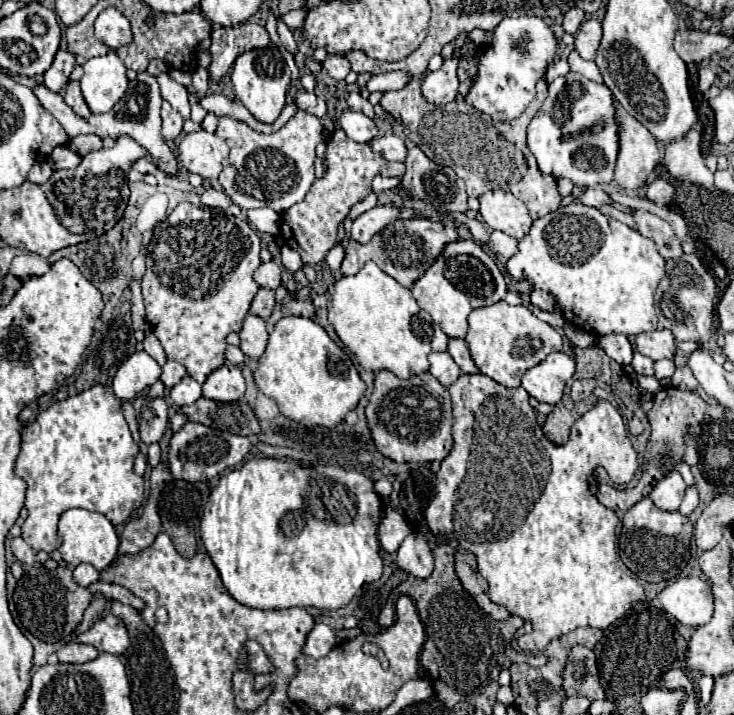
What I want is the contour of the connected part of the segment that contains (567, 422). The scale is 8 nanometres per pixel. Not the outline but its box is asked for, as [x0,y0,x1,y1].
[544,394,580,444]

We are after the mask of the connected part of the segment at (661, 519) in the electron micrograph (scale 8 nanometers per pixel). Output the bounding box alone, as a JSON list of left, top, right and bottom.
[620,498,694,582]

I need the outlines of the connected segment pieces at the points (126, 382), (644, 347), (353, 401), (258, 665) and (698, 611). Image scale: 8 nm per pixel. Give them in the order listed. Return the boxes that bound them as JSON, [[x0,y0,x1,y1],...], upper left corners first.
[[112,350,160,400],[634,330,676,360],[254,316,366,428],[246,640,274,674],[658,578,712,628]]

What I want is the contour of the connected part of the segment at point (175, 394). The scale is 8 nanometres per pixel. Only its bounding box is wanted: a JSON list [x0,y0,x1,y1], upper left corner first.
[170,376,202,406]

